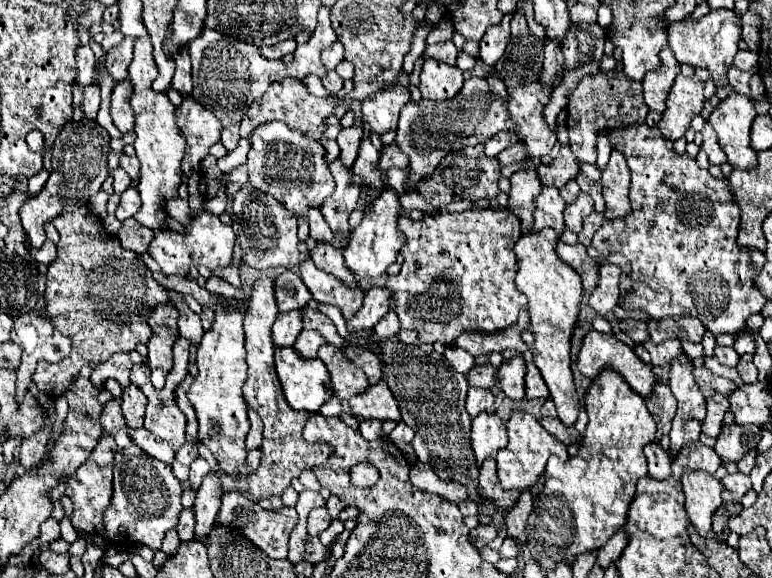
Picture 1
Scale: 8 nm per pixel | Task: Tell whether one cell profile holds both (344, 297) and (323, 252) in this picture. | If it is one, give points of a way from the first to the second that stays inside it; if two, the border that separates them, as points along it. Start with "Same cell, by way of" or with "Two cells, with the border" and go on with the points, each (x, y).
Two cells, with the border (310, 257), (317, 268), (332, 274), (335, 278), (342, 280), (347, 286), (361, 287)

